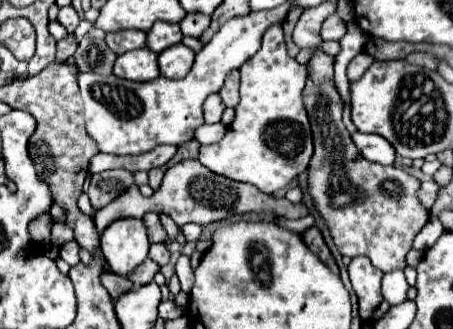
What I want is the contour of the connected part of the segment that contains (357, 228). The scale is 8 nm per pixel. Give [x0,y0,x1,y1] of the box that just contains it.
[303,52,429,272]

